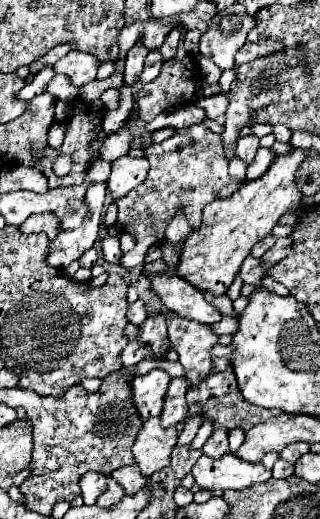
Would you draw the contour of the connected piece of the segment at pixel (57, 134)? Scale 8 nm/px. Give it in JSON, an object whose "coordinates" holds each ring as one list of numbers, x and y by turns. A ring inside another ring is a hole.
{"coordinates":[[53,121,53,125,47,131,47,141,51,147,59,147,63,143,63,135,65,135,65,123]]}

